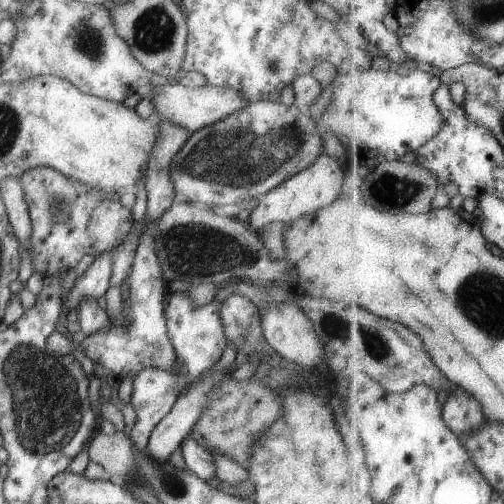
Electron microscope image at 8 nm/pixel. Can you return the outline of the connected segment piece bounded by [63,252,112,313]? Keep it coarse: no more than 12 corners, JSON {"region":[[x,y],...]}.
{"region":[[112,255],[96,256],[63,299],[63,310],[107,292]]}

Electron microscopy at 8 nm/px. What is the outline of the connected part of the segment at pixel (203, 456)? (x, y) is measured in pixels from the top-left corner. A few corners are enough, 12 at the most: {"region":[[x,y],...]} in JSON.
{"region":[[192,436],[180,446],[188,470],[208,483],[217,476],[208,448]]}

